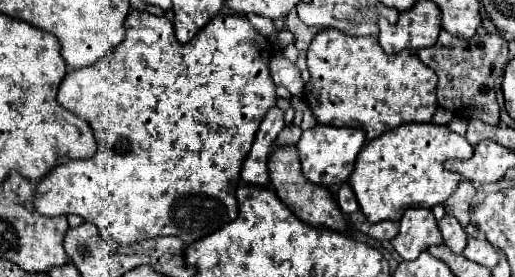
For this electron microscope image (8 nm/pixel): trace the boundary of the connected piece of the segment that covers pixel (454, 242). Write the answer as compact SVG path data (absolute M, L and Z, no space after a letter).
M445 215L439 221L439 231L445 239L445 245L453 251L453 253L463 253L465 245L467 245L467 233L463 231L463 227L457 223L457 219Z

